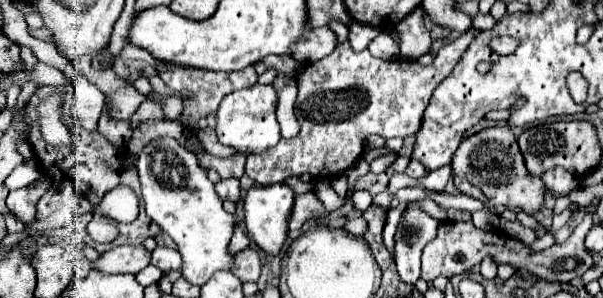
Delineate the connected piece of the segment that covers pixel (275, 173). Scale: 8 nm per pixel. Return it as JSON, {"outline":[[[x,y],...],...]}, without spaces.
{"outline":[[[470,27],[470,31],[440,49],[434,61],[426,67],[406,59],[384,61],[372,57],[368,49],[354,53],[350,43],[342,43],[332,55],[306,65],[296,81],[298,99],[294,111],[300,121],[300,135],[294,139],[280,139],[276,147],[258,155],[248,155],[248,177],[258,185],[282,183],[288,177],[300,177],[304,173],[310,173],[316,179],[330,179],[354,167],[364,151],[368,135],[376,133],[384,139],[414,135],[434,89],[452,73],[478,33],[480,29]]]}

